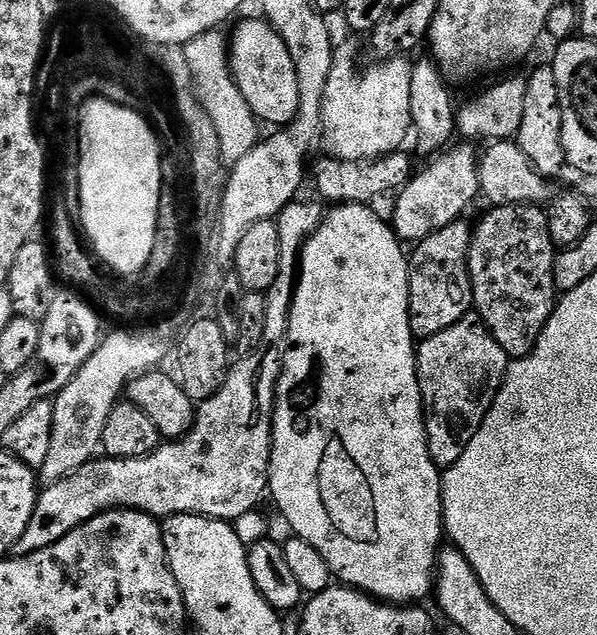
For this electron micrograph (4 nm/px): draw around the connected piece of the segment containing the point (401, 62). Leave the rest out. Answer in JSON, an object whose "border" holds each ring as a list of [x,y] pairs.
{"border":[[[342,48],[335,54],[329,82],[326,83],[326,95],[320,112],[322,141],[328,144],[327,152],[341,161],[372,161],[375,157],[384,157],[387,153],[397,152],[404,140],[409,140],[412,127],[410,115],[410,83],[412,82],[413,62],[403,56],[380,59],[369,69],[359,73],[356,61],[348,49]]]}

